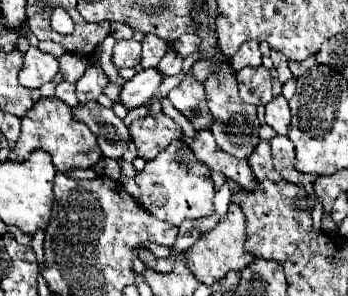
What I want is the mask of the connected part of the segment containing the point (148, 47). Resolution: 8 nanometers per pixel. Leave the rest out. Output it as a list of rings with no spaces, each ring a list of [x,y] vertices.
[[[145,35],[143,39],[143,53],[141,53],[141,67],[157,67],[161,57],[167,51],[167,41],[157,35]]]

